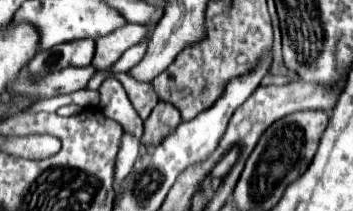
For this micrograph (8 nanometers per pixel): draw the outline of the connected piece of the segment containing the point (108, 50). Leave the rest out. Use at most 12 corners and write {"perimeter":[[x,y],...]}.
{"perimeter":[[133,23],[95,41],[93,67],[107,71],[145,35]]}

